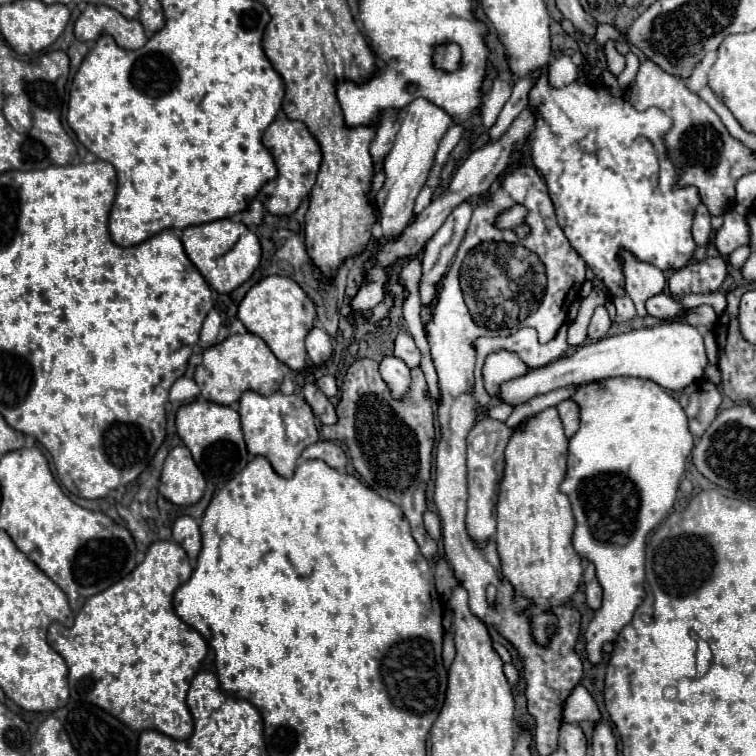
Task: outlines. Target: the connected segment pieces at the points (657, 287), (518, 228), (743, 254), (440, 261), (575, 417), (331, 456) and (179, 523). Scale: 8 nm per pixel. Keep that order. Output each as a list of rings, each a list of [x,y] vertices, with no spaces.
[[[631,253],[623,255],[623,273],[625,273],[625,291],[633,299],[639,317],[647,317],[645,303],[649,297],[659,295],[667,287],[667,279],[661,269],[639,263]]]
[[[513,205],[507,211],[501,211],[497,215],[497,229],[509,229],[515,231],[519,237],[527,237],[529,235],[529,225],[525,225],[525,217],[527,217],[527,209],[523,205]]]
[[[739,247],[739,249],[735,249],[735,251],[729,255],[729,261],[731,261],[731,265],[733,265],[735,269],[741,269],[747,259],[749,259],[749,247]]]
[[[461,203],[449,217],[447,221],[441,225],[441,229],[427,241],[425,249],[423,249],[423,275],[419,281],[419,297],[421,297],[421,305],[429,307],[435,301],[439,283],[443,279],[443,275],[449,269],[449,263],[453,261],[465,231],[469,227],[471,221],[471,213],[473,207],[469,203]]]
[[[567,399],[567,401],[561,401],[557,405],[557,411],[559,411],[559,417],[563,421],[563,429],[565,429],[565,437],[573,437],[573,433],[577,433],[579,429],[579,405],[573,401],[573,399]]]
[[[317,441],[315,445],[307,447],[301,457],[303,459],[321,459],[327,465],[331,465],[333,469],[345,469],[345,465],[347,465],[347,455],[343,453],[341,447],[337,447],[331,441]]]
[[[179,517],[173,525],[173,539],[187,551],[187,555],[195,561],[201,551],[201,533],[199,525],[193,517]]]

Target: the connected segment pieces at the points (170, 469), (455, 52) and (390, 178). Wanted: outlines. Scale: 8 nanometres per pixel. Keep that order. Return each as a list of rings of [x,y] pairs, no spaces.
[[[175,447],[169,451],[163,471],[161,471],[161,485],[159,493],[181,507],[197,503],[205,493],[205,477],[197,469],[189,449]]]
[[[455,43],[435,49],[435,67],[445,71],[455,71],[461,61],[461,49]]]
[[[423,97],[415,99],[403,119],[401,119],[401,129],[399,129],[399,135],[395,139],[395,145],[391,149],[391,153],[387,155],[385,163],[383,163],[383,171],[385,171],[385,185],[375,193],[375,207],[377,207],[377,221],[381,225],[381,237],[375,239],[373,243],[373,253],[371,257],[365,261],[365,269],[363,269],[363,275],[373,269],[379,261],[377,261],[377,255],[379,251],[383,249],[383,243],[387,241],[395,241],[401,231],[409,225],[411,217],[413,217],[413,203],[429,175],[429,169],[433,165],[433,159],[435,159],[435,151],[437,151],[437,145],[439,141],[443,139],[443,135],[447,133],[451,125],[451,117],[439,109],[437,105],[433,105],[431,101],[425,101]]]

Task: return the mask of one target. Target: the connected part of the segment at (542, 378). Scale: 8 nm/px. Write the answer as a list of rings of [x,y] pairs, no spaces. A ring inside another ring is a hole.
[[[673,321],[645,329],[633,329],[629,333],[619,333],[611,337],[603,337],[595,343],[581,345],[575,353],[569,353],[545,367],[531,369],[527,375],[507,381],[501,385],[501,399],[511,405],[521,405],[531,397],[549,393],[567,385],[587,385],[593,381],[603,381],[609,377],[643,377],[651,379],[663,389],[681,391],[693,381],[703,377],[703,369],[707,367],[707,353],[703,345],[703,337],[697,327]]]

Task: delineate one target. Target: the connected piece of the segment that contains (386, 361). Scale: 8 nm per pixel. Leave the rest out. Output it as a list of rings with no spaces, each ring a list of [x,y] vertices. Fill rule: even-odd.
[[[389,355],[383,357],[383,361],[379,363],[379,373],[383,377],[383,381],[389,385],[393,397],[403,397],[409,389],[411,383],[411,375],[409,375],[409,367],[403,363],[403,359]]]

